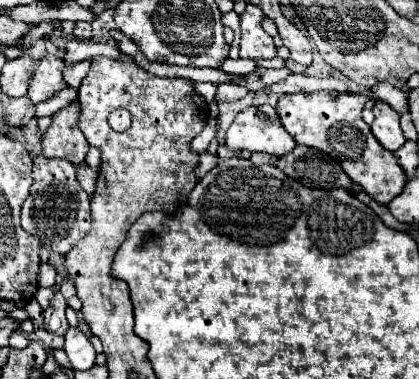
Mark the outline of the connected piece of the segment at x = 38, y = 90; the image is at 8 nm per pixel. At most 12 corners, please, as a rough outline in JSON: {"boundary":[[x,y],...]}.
{"boundary":[[45,55],[31,81],[29,99],[43,103],[67,87],[63,59]]}

